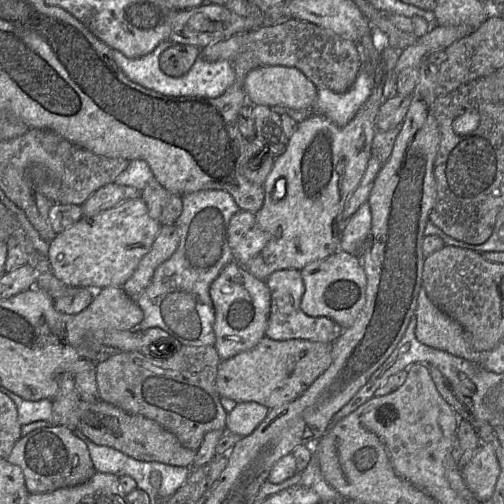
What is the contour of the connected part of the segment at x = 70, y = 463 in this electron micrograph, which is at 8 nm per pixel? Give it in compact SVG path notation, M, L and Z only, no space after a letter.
M51 425L22 435L6 459L19 466L30 494L46 493L87 482L97 471L86 444L65 426Z

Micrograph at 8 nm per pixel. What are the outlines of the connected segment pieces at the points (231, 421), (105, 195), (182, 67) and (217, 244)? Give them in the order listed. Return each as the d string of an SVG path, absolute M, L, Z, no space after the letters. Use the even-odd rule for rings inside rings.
M241 402L228 413L226 430L240 436L251 434L265 419L269 408L256 402Z
M109 183L96 190L82 205L83 217L91 217L130 199L141 198L142 190Z
M175 44L165 49L160 56L161 70L168 76L185 75L200 56L202 48L190 44Z
M224 190L196 191L182 196L182 202L182 212L174 223L179 235L179 244L172 256L156 268L149 285L139 297L137 304L143 311L144 317L134 330L139 332L150 328L160 328L182 345L214 346L215 312L209 288L221 270L234 260L228 244L227 231L231 217L240 208L232 196Z

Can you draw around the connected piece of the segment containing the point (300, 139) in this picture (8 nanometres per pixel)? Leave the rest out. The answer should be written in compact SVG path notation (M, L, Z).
M377 84L357 114L344 126L338 126L316 112L298 123L296 131L288 139L285 152L274 159L272 169L264 181L264 202L255 213L255 218L259 228L269 233L270 239L244 266L246 271L265 281L277 270L301 270L313 261L340 251L341 236L347 222L342 215L344 205L365 173L376 134L376 117L385 101L383 88Z

